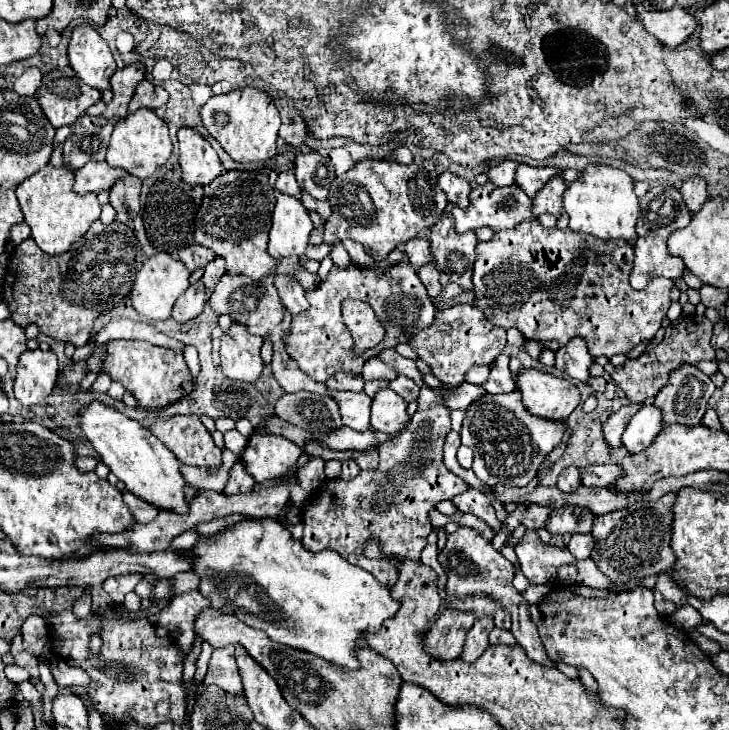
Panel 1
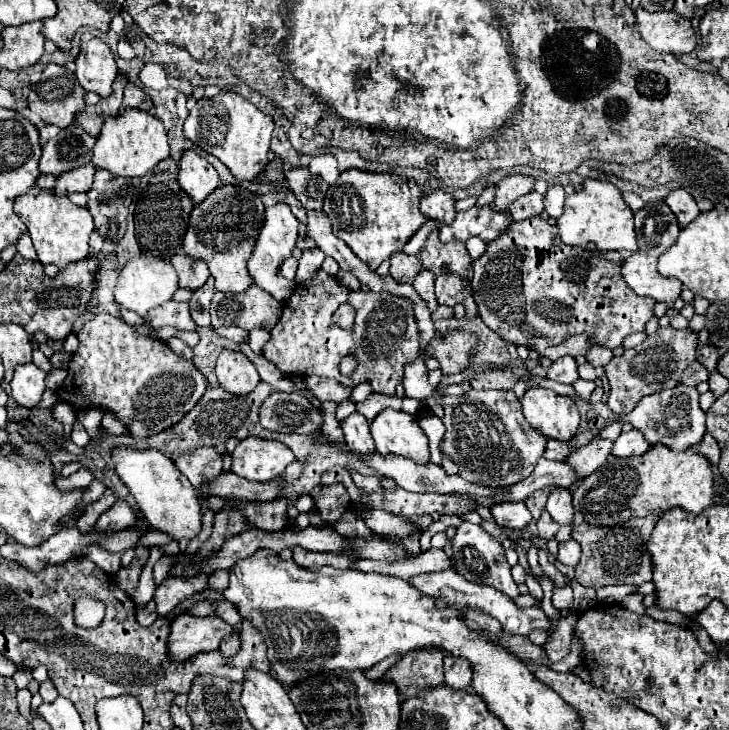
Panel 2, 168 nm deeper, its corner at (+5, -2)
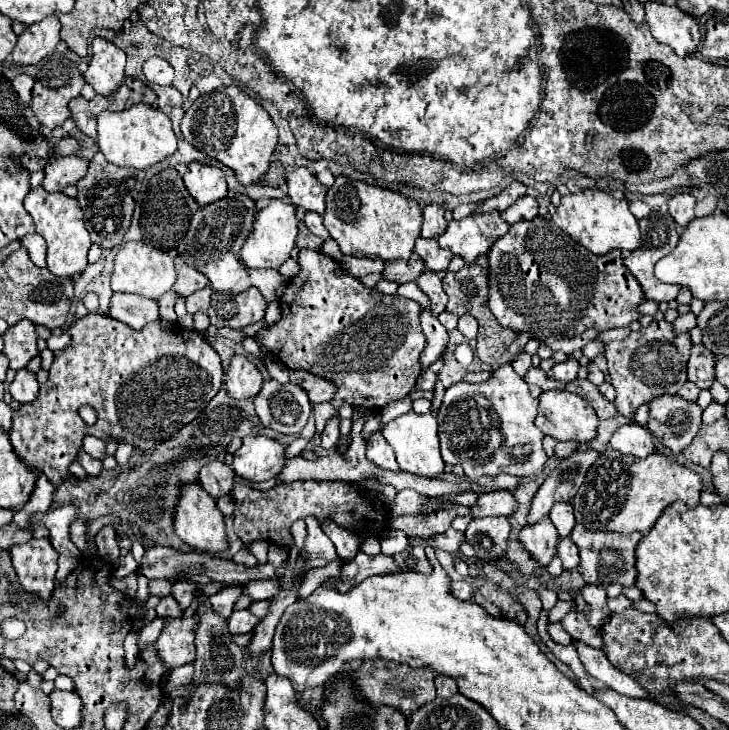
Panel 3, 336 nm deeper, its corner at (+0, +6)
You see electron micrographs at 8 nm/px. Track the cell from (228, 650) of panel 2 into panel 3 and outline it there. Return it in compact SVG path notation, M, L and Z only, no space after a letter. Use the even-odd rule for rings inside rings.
M235 610L227 622L229 622L231 634L247 634L257 626L259 618L249 610Z

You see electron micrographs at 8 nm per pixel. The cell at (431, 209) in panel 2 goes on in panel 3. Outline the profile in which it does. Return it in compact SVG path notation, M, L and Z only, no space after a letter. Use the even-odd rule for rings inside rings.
M429 204L423 210L423 228L421 228L421 238L437 238L445 232L447 220L445 220L445 210L437 204Z

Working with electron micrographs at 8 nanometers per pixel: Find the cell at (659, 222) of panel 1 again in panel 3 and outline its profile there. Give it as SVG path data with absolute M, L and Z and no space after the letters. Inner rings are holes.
M653 212L649 218L639 220L639 226L641 226L641 242L643 242L643 246L639 246L637 250L629 252L629 254L625 256L623 262L625 262L627 270L633 274L633 278L639 282L639 286L643 288L645 298L655 300L655 302L663 302L663 300L665 300L665 302L671 302L671 300L677 298L677 294L679 294L679 286L659 282L659 280L655 278L655 274L653 274L653 268L655 268L655 264L657 264L663 256L667 256L667 254L677 246L677 242L679 242L677 224L671 220L669 214Z

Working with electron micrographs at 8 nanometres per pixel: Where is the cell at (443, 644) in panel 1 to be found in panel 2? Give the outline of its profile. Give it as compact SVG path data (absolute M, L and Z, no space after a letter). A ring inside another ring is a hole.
M414 650L410 654L404 654L402 660L384 674L384 678L392 680L398 686L402 698L418 696L426 686L434 688L444 684L442 662L442 650Z

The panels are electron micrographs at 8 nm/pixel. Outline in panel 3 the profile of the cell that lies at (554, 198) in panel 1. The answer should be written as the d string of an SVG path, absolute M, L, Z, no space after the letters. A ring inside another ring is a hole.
M523 196L515 202L515 206L507 208L505 212L501 212L503 220L507 224L515 224L515 222L521 222L521 220L531 220L537 216L537 200L533 196Z

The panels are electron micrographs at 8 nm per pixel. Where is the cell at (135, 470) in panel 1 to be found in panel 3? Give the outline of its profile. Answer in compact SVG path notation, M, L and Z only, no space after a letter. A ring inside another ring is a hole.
M191 484L191 486L183 488L183 494L179 498L179 506L175 512L175 534L181 540L185 540L189 546L199 548L201 552L221 554L229 548L223 514L219 512L215 500L207 492L203 492L203 488L199 484Z

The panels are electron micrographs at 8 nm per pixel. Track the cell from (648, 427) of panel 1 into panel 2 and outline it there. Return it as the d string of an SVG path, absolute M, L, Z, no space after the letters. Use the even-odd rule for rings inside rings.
M630 430L630 432L622 432L612 446L612 454L620 456L620 458L628 458L628 456L642 456L646 450L650 448L650 444L646 442L646 438L642 438L640 430Z

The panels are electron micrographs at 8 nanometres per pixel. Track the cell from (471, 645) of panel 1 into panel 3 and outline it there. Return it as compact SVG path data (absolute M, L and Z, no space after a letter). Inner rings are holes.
M439 674L435 678L435 686L437 686L437 696L439 698L451 698L457 694L457 682L453 678L447 678L443 674Z

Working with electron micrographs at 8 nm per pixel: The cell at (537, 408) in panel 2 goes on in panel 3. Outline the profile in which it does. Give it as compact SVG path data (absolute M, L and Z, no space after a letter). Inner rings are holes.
M547 390L541 394L539 400L541 404L539 404L539 414L535 418L535 426L543 434L553 436L555 440L561 440L561 442L577 442L577 444L587 444L597 438L599 418L583 396L567 390Z

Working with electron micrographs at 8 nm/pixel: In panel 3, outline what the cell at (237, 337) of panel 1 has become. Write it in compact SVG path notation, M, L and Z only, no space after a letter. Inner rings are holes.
M233 356L225 376L225 390L235 400L247 400L259 394L263 384L261 372L245 356Z

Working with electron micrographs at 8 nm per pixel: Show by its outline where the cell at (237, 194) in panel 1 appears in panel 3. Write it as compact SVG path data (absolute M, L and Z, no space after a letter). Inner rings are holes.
M233 192L227 198L219 200L219 202L203 206L191 218L189 230L183 238L183 242L179 242L177 254L189 266L193 266L201 274L205 274L209 278L213 290L239 294L239 292L255 286L255 288L259 288L259 292L263 294L263 298L267 302L273 302L273 300L279 300L281 294L287 288L283 276L277 270L251 270L251 268L245 268L241 258L239 258L239 250L241 250L243 242L247 240L247 236L251 234L255 214L257 214L255 202L249 196L233 194Z

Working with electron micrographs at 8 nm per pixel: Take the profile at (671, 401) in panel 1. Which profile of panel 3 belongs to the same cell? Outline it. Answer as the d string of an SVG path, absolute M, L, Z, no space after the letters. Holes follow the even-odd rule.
M661 396L649 402L651 434L673 454L685 450L701 428L701 408L679 396Z

